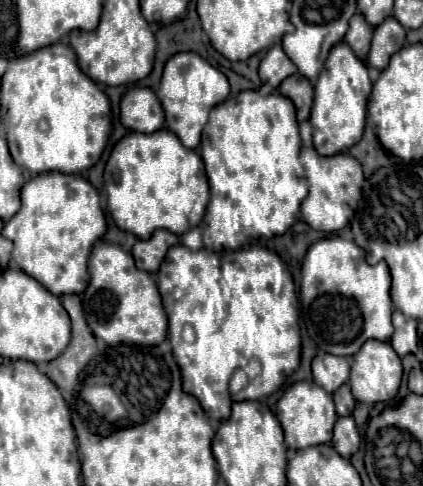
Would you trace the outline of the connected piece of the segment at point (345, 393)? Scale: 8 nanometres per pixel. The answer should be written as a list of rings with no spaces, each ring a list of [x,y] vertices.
[[[343,384],[335,394],[333,394],[333,400],[335,400],[335,410],[339,416],[349,416],[353,412],[353,406],[355,406],[355,398],[351,394],[351,388],[349,384]]]

